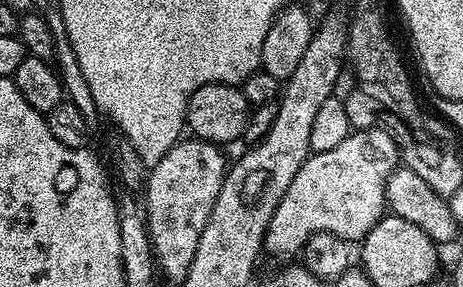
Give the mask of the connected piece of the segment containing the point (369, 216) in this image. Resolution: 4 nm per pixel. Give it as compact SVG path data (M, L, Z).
M380 129L352 130L336 148L309 153L302 168L298 168L298 176L290 180L290 188L286 188L286 196L282 196L268 230L264 233L263 249L267 253L269 250L276 258L299 255L306 240L310 240L310 236L318 232L330 232L334 236L349 240L362 240L370 232L370 228L385 217L386 184L398 166L398 142L395 137L392 139L386 131Z

